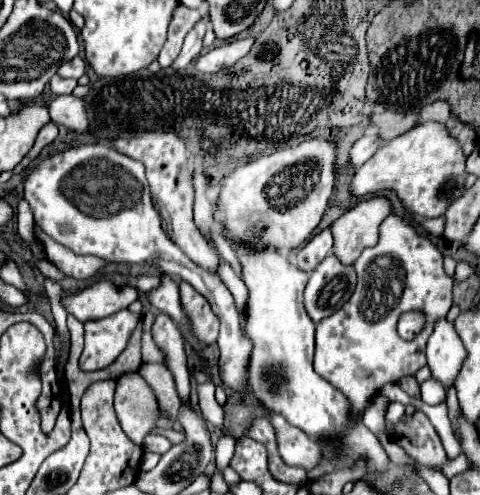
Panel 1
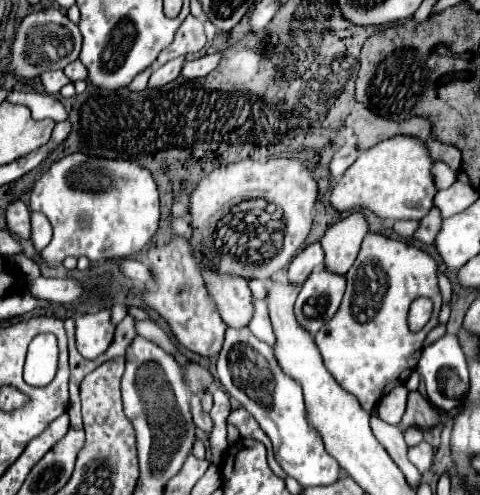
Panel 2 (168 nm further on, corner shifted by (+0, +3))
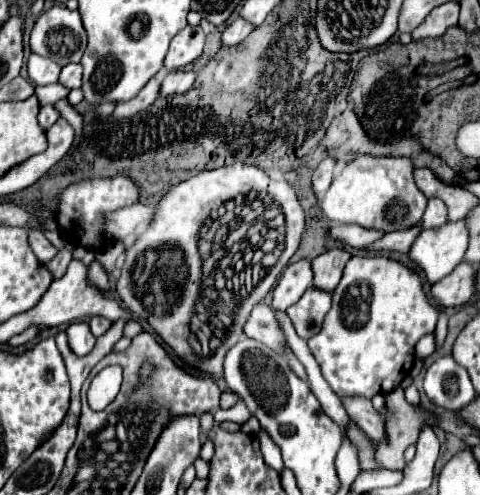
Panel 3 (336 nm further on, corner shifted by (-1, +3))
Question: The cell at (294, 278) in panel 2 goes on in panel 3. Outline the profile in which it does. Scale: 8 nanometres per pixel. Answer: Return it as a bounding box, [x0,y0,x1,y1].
[273,260,313,310]

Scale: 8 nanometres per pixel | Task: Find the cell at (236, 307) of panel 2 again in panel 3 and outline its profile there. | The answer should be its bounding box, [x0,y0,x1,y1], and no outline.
[243,302,285,354]

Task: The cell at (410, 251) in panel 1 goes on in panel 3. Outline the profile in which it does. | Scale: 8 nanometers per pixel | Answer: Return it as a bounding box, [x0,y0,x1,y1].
[309,254,437,400]

